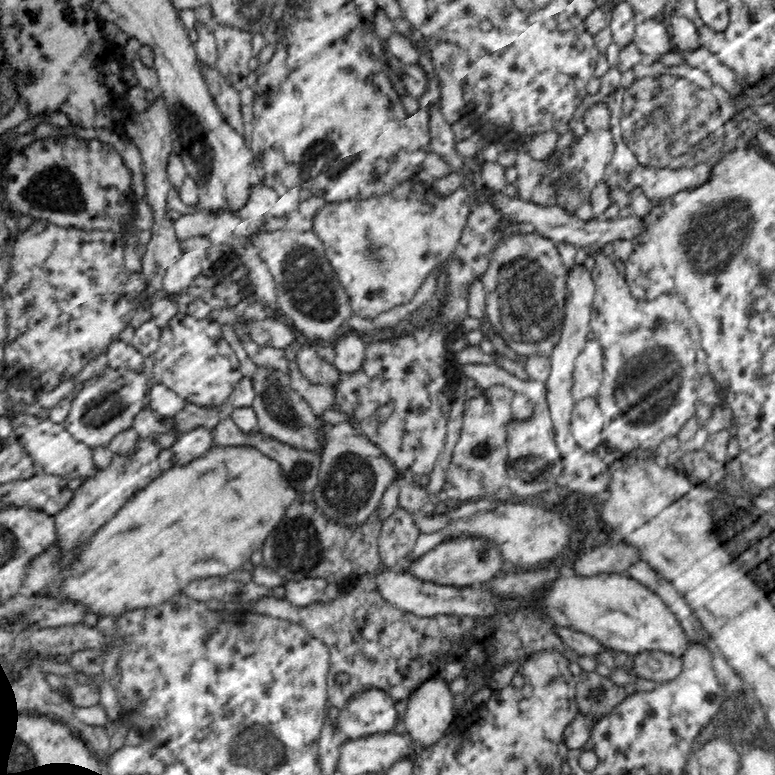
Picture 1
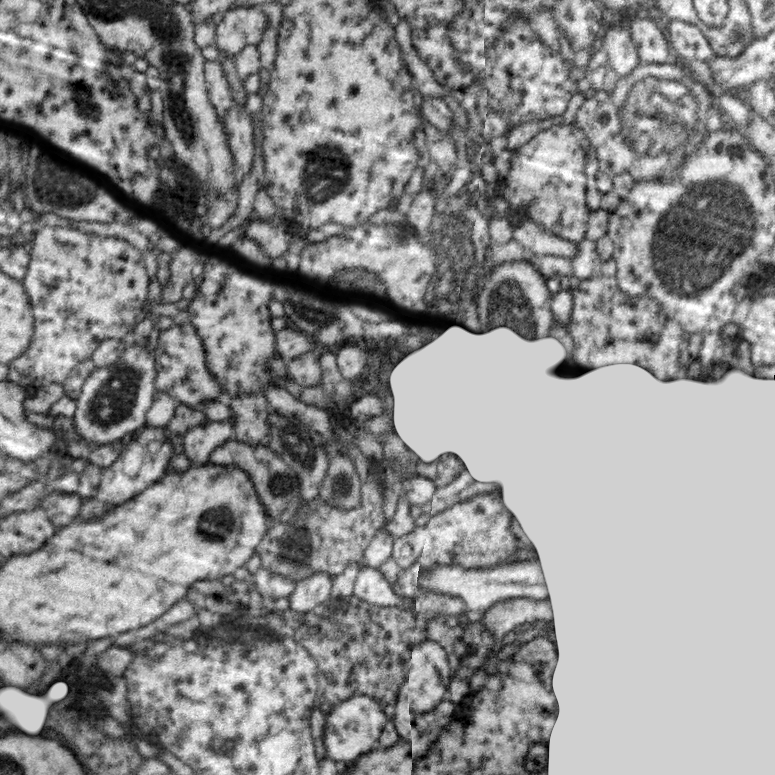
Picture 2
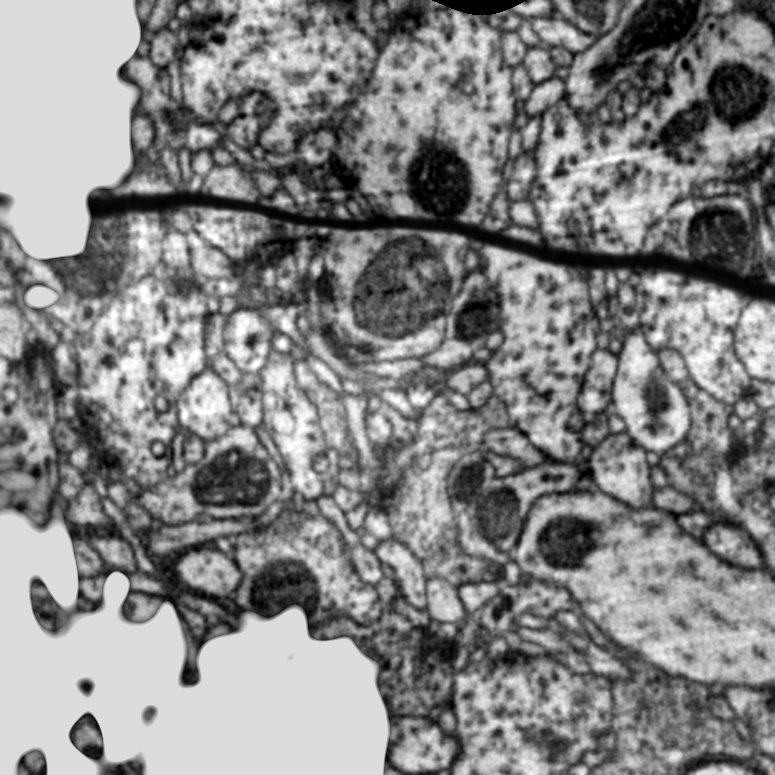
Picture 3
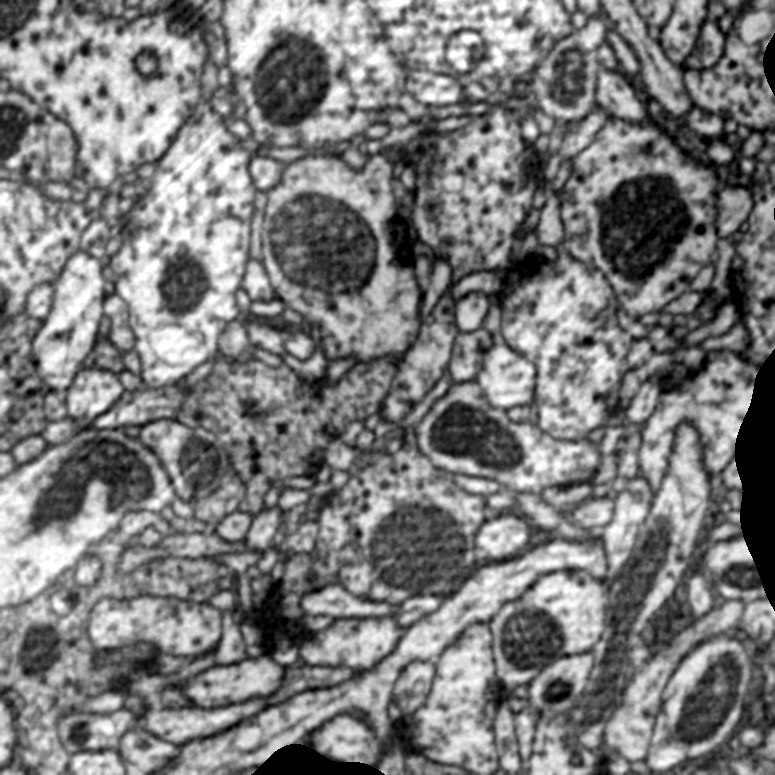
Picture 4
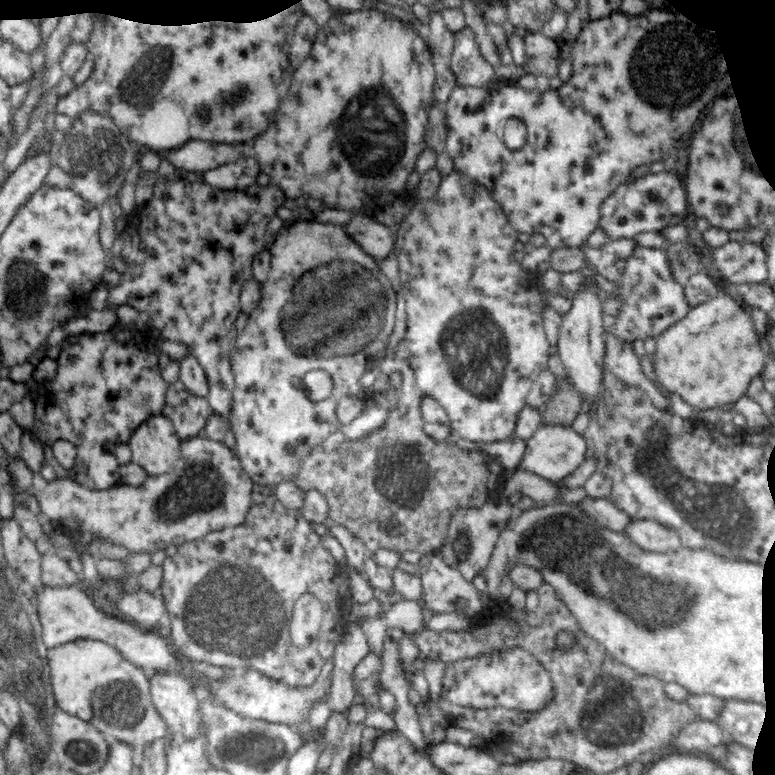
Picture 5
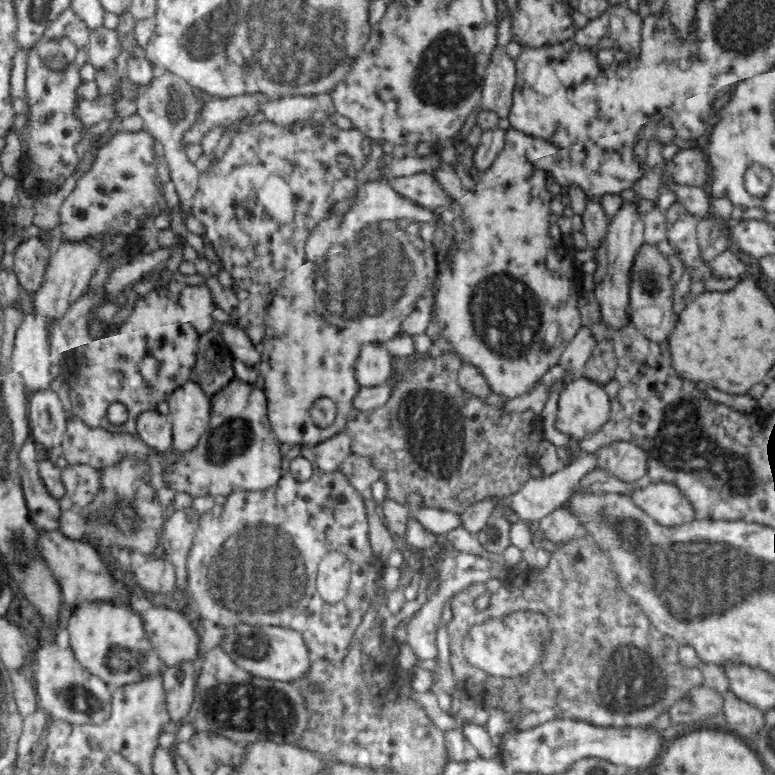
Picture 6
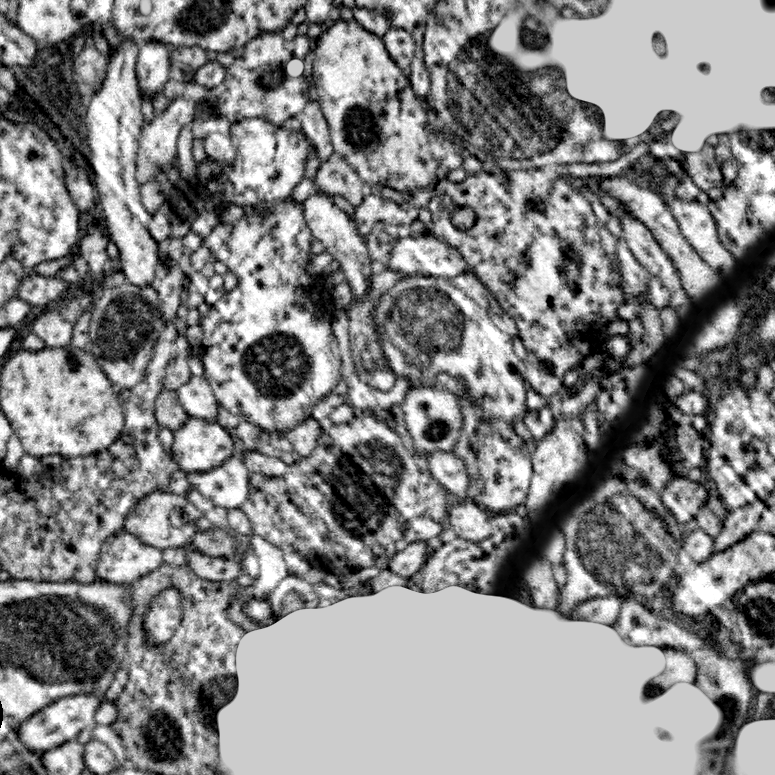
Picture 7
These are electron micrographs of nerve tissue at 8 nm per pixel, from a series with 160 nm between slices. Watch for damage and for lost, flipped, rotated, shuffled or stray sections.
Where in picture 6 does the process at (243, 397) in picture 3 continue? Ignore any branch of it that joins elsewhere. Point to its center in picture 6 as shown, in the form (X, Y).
(213, 370)

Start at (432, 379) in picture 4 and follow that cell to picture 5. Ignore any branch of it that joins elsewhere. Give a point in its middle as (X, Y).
(188, 250)

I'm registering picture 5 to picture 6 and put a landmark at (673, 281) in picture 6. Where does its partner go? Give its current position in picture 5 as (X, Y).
(636, 309)

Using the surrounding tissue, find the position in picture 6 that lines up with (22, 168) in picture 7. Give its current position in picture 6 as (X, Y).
(747, 115)

